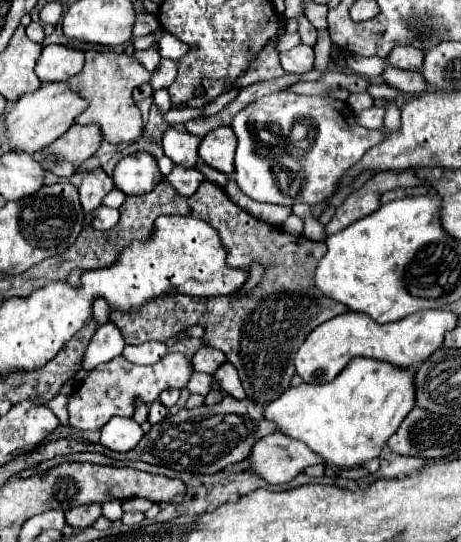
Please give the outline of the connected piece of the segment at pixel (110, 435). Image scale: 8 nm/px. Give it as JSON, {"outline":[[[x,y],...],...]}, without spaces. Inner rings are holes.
{"outline":[[[113,417],[107,425],[103,425],[99,443],[113,451],[129,451],[141,441],[141,437],[143,437],[143,431],[135,423],[135,419]]]}

